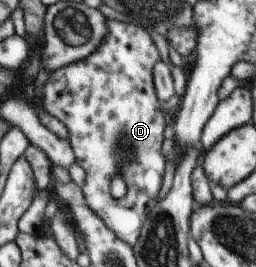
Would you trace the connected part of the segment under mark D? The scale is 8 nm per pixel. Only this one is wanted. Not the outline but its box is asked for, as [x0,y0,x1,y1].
[42,18,169,246]

